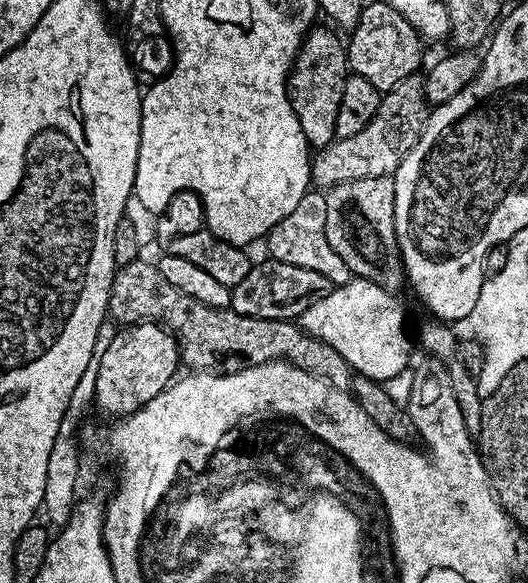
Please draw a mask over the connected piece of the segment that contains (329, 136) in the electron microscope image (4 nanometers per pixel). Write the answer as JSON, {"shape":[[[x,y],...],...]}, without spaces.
{"shape":[[[315,26],[306,33],[288,77],[290,105],[300,122],[300,130],[304,130],[306,143],[314,150],[327,148],[337,137],[336,118],[348,75],[347,45],[333,27],[325,27]]]}

